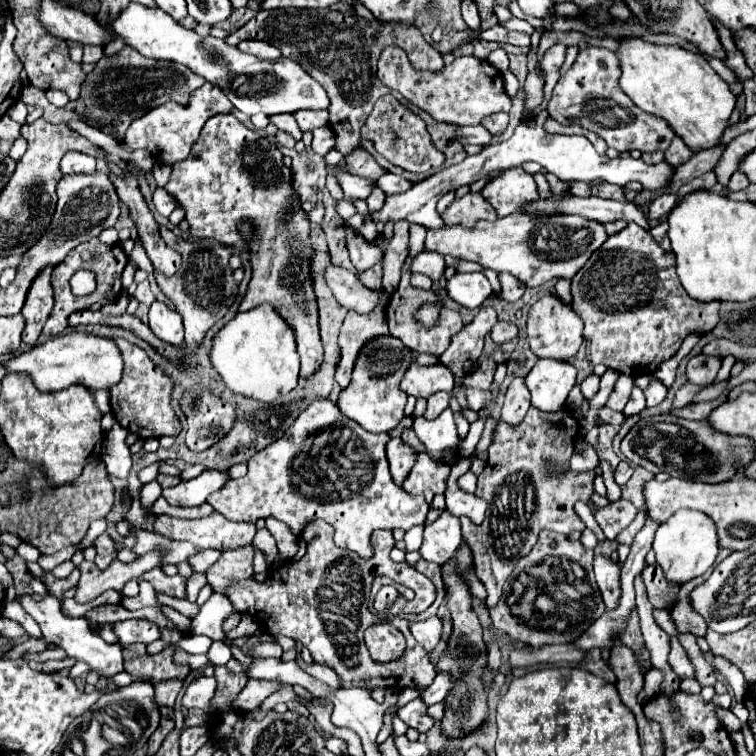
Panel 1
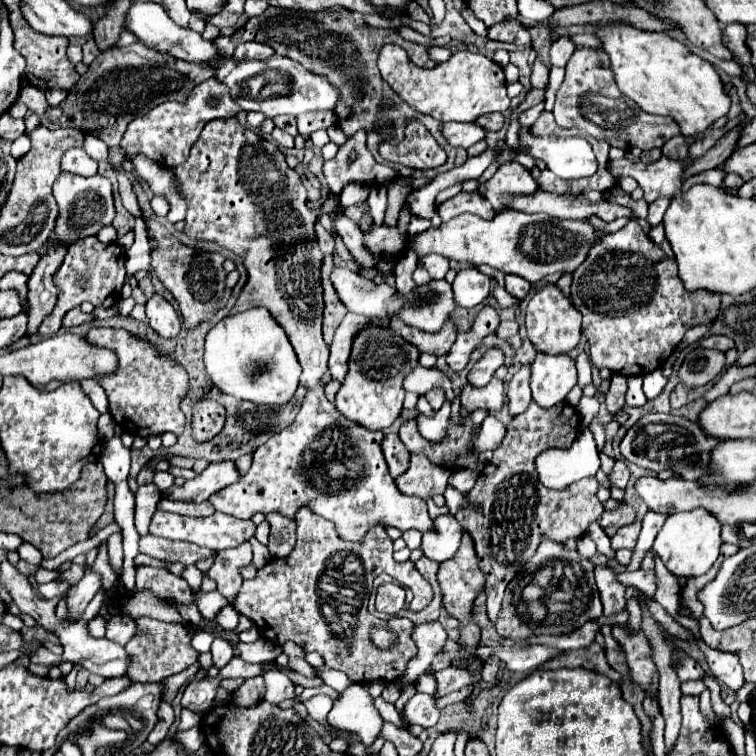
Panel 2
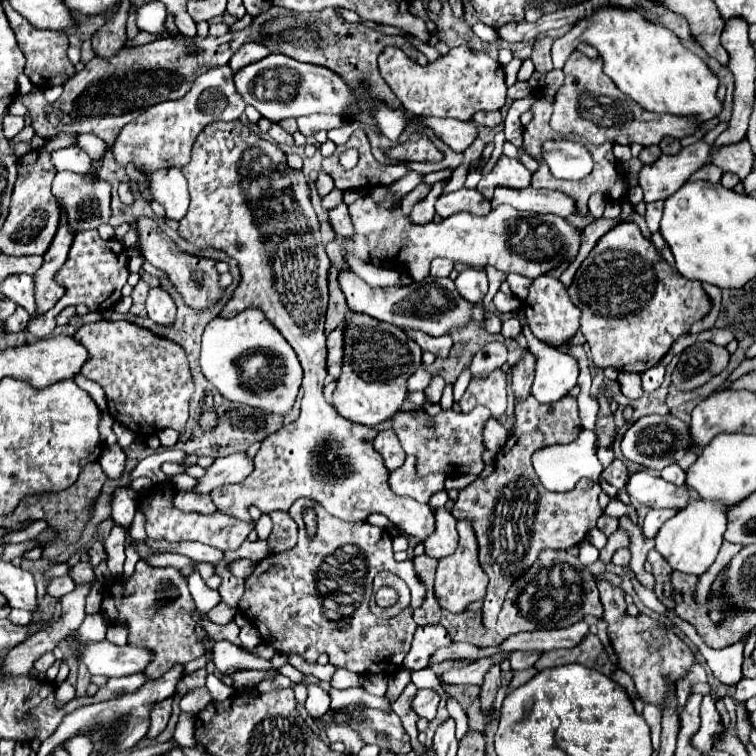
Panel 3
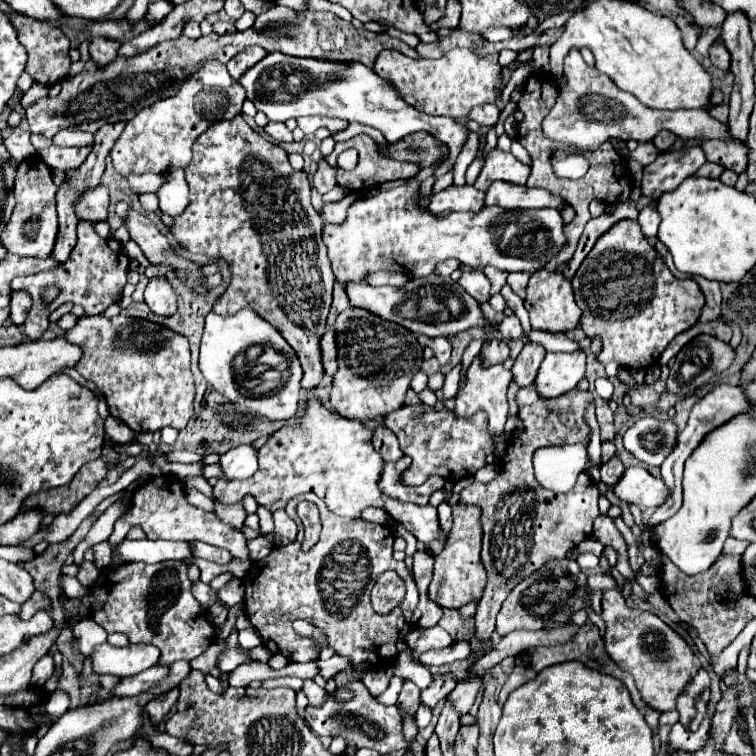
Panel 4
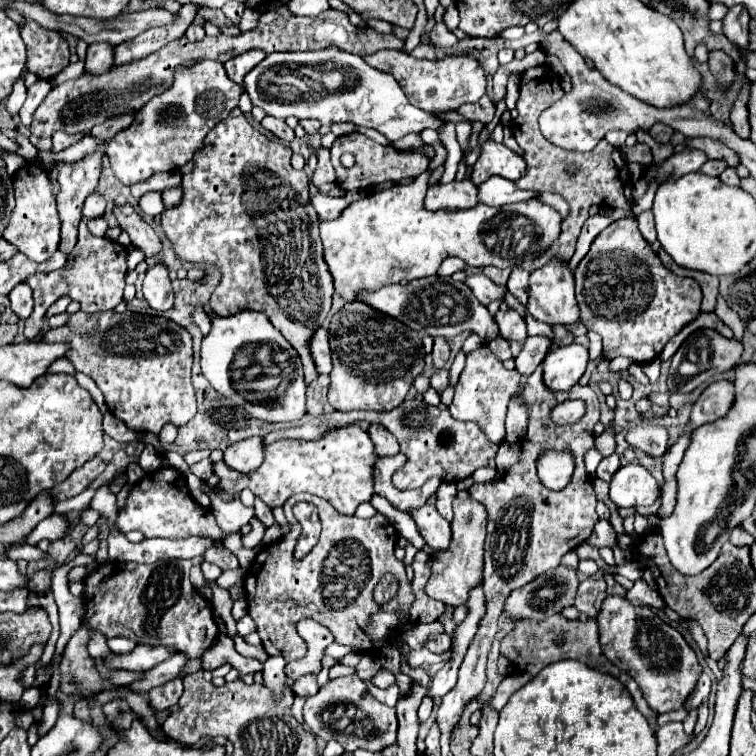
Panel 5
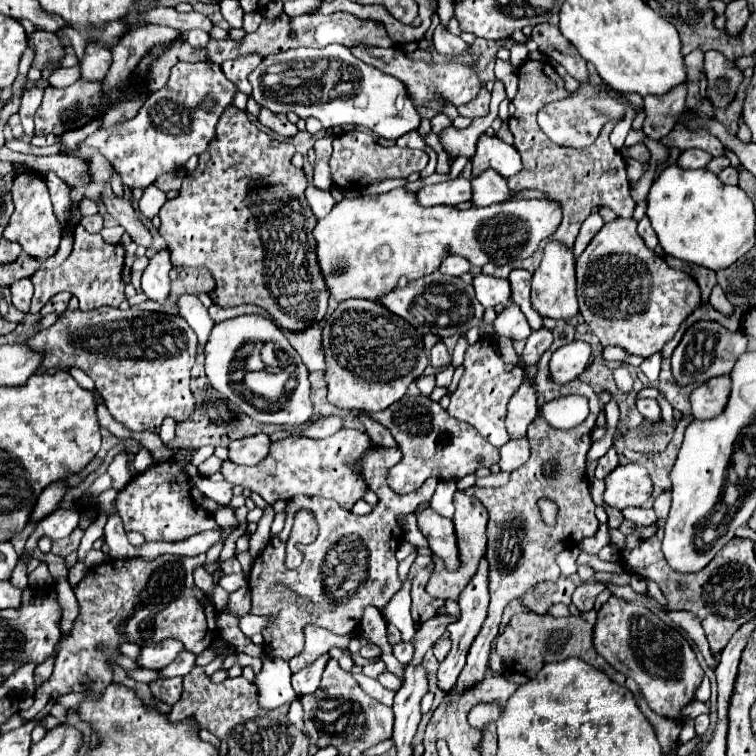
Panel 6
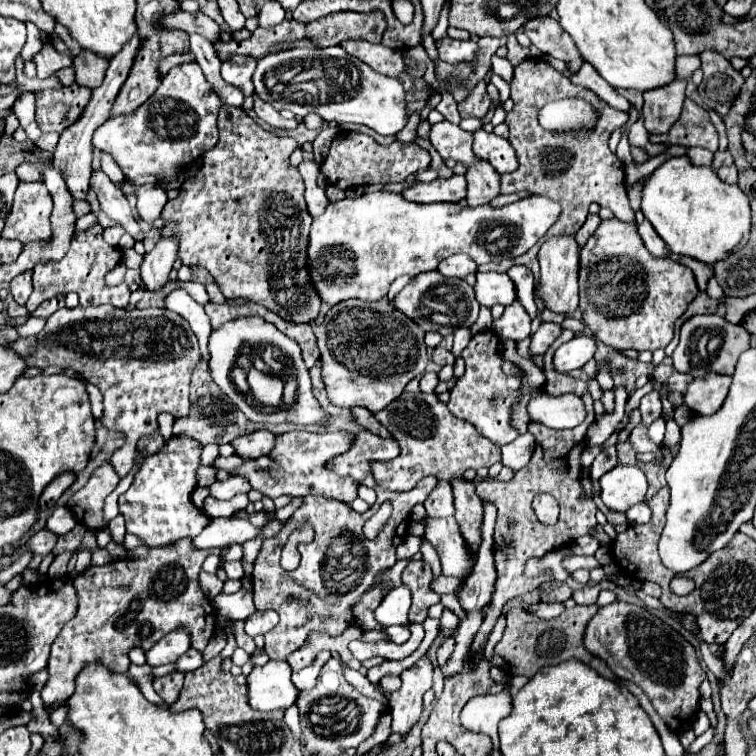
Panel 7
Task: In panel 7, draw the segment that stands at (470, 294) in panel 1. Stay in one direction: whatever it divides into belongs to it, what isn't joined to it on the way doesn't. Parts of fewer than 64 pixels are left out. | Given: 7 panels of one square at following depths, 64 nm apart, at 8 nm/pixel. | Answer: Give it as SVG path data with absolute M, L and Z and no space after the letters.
M478 272L474 292L476 300L488 308L492 308L494 304L510 306L518 300L514 282L508 278L508 274L498 272Z

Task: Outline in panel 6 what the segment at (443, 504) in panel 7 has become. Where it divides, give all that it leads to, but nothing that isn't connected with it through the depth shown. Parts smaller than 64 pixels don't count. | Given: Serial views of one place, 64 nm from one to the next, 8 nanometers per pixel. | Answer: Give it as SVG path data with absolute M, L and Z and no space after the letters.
M438 482L438 488L430 500L430 508L434 508L434 512L438 512L440 516L452 518L454 516L454 504L452 504L452 496L456 492L456 484L454 482Z

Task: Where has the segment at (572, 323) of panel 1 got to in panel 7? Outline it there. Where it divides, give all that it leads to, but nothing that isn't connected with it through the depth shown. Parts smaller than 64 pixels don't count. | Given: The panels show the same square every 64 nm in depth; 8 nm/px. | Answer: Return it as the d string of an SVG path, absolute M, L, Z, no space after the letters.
M552 236L548 238L540 252L540 298L546 308L554 312L574 312L578 308L578 260L580 260L580 246L574 236Z

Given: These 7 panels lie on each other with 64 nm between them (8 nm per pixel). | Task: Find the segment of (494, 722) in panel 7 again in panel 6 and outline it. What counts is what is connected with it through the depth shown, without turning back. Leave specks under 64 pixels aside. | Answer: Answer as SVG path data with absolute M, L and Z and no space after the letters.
M494 700L494 702L480 702L476 706L472 706L472 710L468 712L468 724L480 732L486 730L486 726L490 722L496 722L502 714L502 706Z

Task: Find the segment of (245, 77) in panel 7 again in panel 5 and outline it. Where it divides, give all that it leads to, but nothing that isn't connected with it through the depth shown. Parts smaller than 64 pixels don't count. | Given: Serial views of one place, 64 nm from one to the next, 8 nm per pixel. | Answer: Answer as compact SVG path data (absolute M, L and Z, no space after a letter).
M250 50L250 52L244 52L232 60L228 60L224 64L230 80L234 80L236 84L242 84L246 72L250 72L250 68L254 68L254 64L258 64L266 54L260 52L260 50Z

